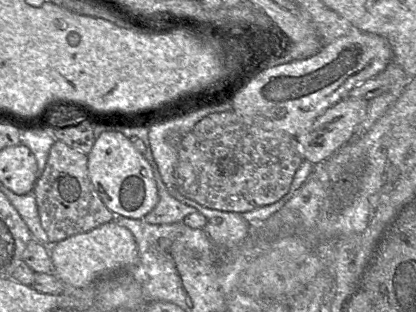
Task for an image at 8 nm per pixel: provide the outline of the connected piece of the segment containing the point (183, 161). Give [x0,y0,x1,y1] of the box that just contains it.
[175,111,302,213]

